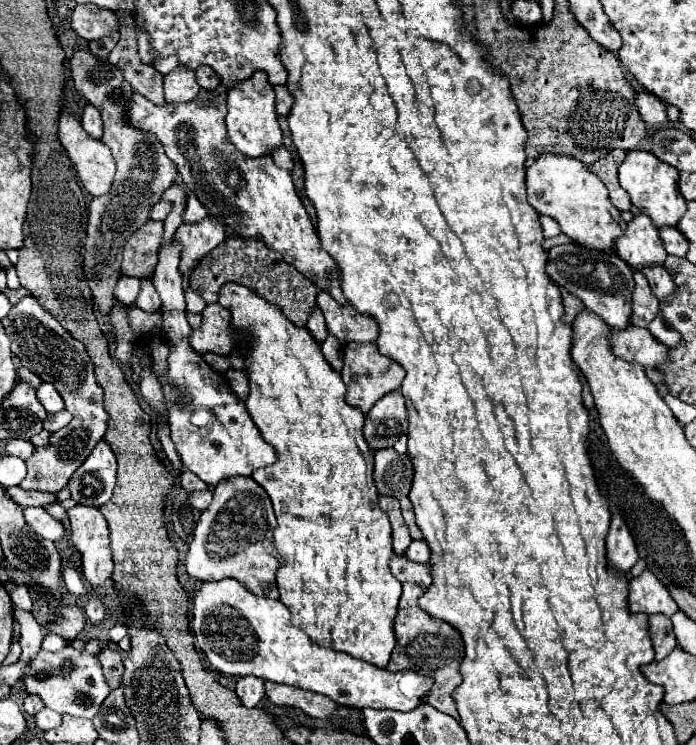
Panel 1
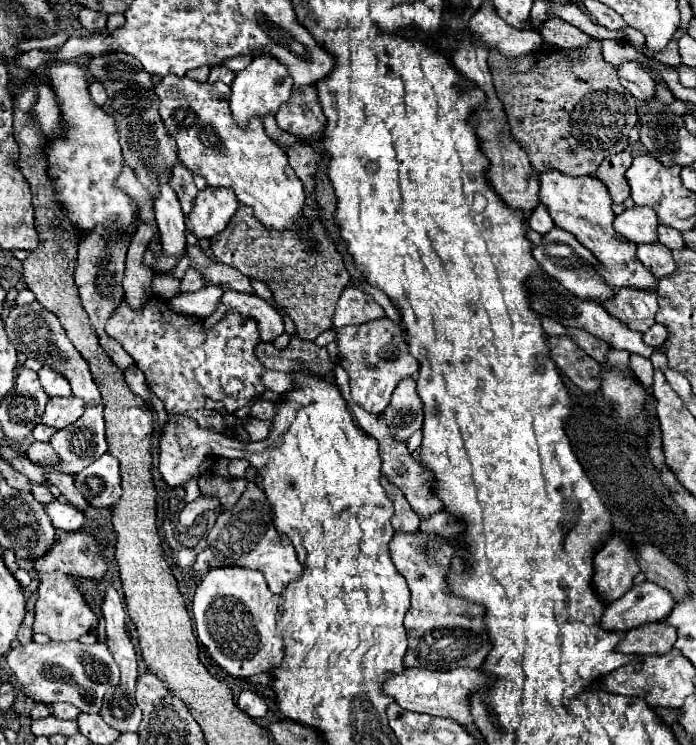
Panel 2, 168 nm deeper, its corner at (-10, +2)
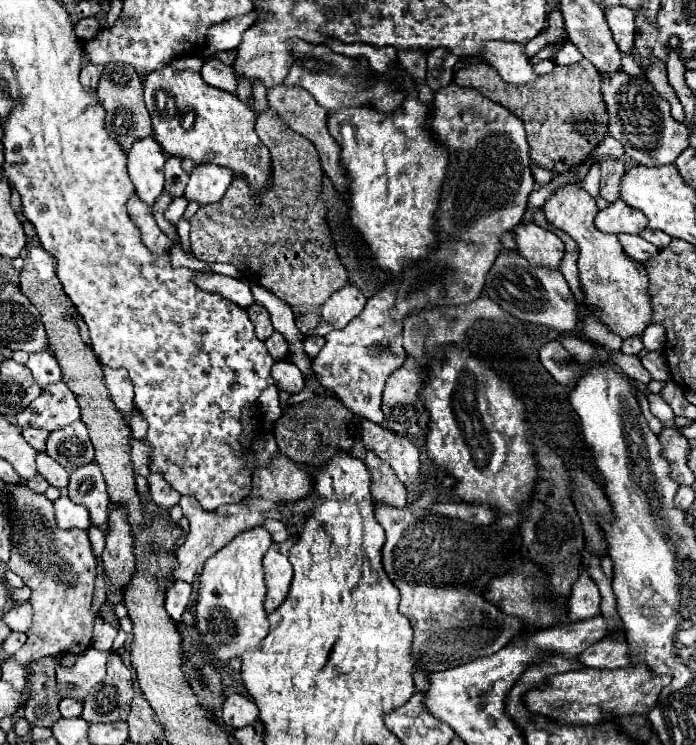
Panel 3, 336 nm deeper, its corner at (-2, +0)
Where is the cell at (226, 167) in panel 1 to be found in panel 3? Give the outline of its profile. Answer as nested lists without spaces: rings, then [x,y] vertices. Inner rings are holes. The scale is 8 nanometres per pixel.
[[[166,65],[164,69],[152,71],[144,79],[144,103],[152,117],[152,129],[154,137],[160,143],[162,149],[166,149],[170,155],[186,159],[190,157],[196,165],[198,163],[216,163],[222,167],[232,169],[234,175],[246,175],[250,181],[250,187],[260,191],[270,183],[270,153],[258,139],[254,131],[254,113],[232,93],[216,89],[208,85],[200,73],[182,69],[176,71],[174,67]]]

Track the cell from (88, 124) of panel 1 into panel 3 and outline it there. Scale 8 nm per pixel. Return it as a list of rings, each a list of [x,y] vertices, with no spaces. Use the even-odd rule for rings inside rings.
[[[84,63],[82,67],[82,73],[80,73],[80,83],[84,87],[90,87],[90,89],[96,89],[98,81],[100,81],[100,75],[104,71],[104,65],[94,65],[94,63]]]

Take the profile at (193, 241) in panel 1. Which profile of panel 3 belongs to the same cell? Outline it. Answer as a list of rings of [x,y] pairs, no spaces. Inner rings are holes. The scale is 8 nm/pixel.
[[[200,163],[192,169],[184,195],[188,197],[188,201],[198,201],[200,205],[214,203],[224,197],[232,179],[234,175],[230,169],[214,163]]]

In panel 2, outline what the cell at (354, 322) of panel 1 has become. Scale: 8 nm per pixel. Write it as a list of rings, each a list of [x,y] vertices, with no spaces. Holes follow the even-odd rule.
[[[346,287],[336,303],[334,327],[342,329],[346,325],[360,325],[382,317],[384,317],[384,309],[370,295],[366,295],[360,289]]]

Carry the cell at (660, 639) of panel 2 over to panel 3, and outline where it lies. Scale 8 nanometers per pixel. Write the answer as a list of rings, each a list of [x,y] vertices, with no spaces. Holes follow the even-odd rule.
[[[606,637],[604,641],[598,641],[590,647],[586,647],[580,655],[578,661],[584,667],[594,667],[594,669],[620,669],[630,665],[628,657],[628,645],[626,637]]]

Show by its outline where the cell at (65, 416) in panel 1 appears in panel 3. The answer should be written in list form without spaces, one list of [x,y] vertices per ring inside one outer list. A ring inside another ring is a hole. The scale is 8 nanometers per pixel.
[[[50,383],[42,389],[42,393],[16,415],[18,425],[24,427],[42,427],[46,431],[62,429],[72,421],[80,419],[80,407],[72,391],[62,383]]]

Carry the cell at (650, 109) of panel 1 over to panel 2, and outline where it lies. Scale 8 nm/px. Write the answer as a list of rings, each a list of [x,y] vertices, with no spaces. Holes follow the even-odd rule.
[[[628,61],[618,67],[620,83],[638,99],[638,101],[650,101],[656,95],[656,83],[650,77],[650,73],[640,67],[636,61]]]

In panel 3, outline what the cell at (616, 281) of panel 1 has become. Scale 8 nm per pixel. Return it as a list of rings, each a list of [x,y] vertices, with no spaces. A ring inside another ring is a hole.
[[[520,223],[514,229],[518,253],[536,267],[558,269],[564,255],[564,243],[558,235],[542,229],[536,223]]]

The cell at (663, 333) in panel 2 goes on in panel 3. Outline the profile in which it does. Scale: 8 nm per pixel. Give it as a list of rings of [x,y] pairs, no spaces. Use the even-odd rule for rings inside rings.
[[[632,337],[628,341],[622,341],[622,349],[620,351],[626,353],[626,355],[638,355],[642,349],[644,349],[642,339],[640,337]]]

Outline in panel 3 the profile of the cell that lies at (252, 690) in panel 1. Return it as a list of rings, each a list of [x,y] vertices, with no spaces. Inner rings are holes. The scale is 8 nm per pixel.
[[[240,693],[228,695],[228,699],[222,705],[222,721],[230,729],[240,729],[246,725],[252,725],[258,719],[256,705]]]

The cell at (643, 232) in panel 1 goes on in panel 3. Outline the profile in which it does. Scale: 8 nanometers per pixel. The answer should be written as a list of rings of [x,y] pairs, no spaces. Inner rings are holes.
[[[622,199],[610,203],[610,207],[600,209],[596,215],[596,227],[604,233],[632,233],[638,235],[642,229],[646,229],[646,217],[638,211],[626,205]]]

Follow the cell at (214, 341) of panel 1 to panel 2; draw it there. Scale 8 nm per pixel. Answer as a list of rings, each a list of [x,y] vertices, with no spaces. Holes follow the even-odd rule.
[[[228,289],[218,305],[218,309],[204,319],[204,327],[212,329],[218,321],[222,321],[222,317],[230,311],[236,309],[240,315],[250,317],[258,323],[258,333],[262,341],[274,341],[276,337],[280,337],[284,333],[284,323],[280,313],[270,307],[264,299],[256,297],[256,295],[248,295],[248,293],[238,293],[234,289]]]

